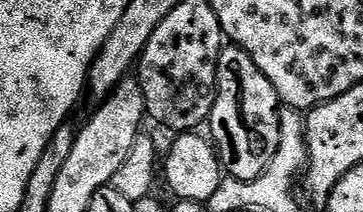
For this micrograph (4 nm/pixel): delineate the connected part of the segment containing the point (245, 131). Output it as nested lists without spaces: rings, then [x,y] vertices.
[[[238,45],[222,48],[217,64],[217,98],[207,122],[224,172],[235,181],[253,181],[275,159],[281,138],[281,109],[275,87]]]

